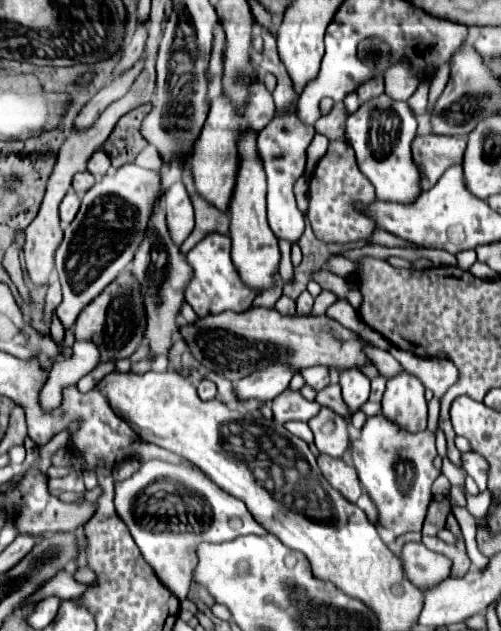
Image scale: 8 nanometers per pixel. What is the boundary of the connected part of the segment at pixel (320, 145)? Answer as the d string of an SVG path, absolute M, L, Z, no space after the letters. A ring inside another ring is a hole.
M320 134L314 136L314 140L312 140L310 148L308 148L308 164L306 164L306 170L308 170L308 172L314 170L314 164L324 156L328 144L330 144L330 142L328 142L324 136L320 136Z

